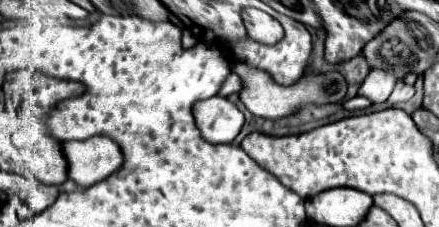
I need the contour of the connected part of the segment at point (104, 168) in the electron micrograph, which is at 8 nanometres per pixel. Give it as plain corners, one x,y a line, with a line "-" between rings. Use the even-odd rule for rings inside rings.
95,135
87,141
67,141
63,143
63,153
71,165
69,177
83,187
107,179
123,165
119,145
105,135

